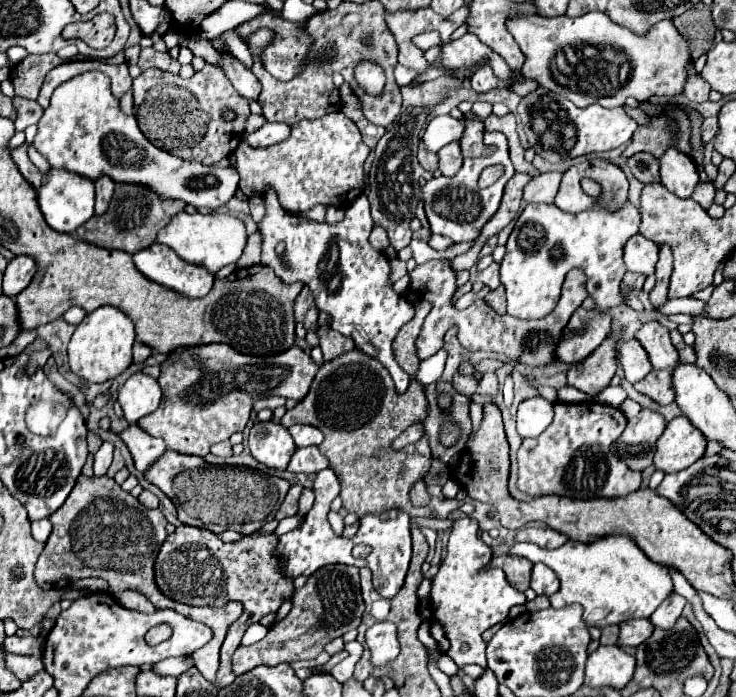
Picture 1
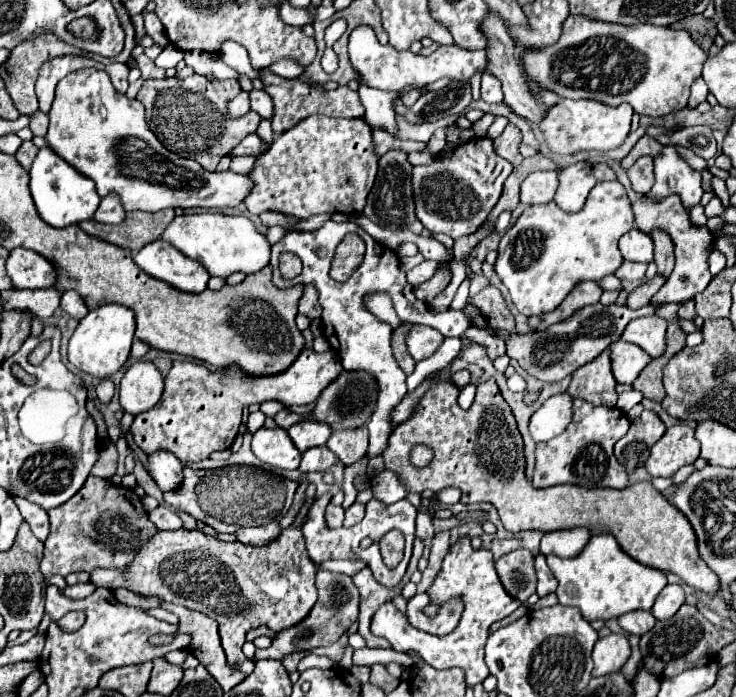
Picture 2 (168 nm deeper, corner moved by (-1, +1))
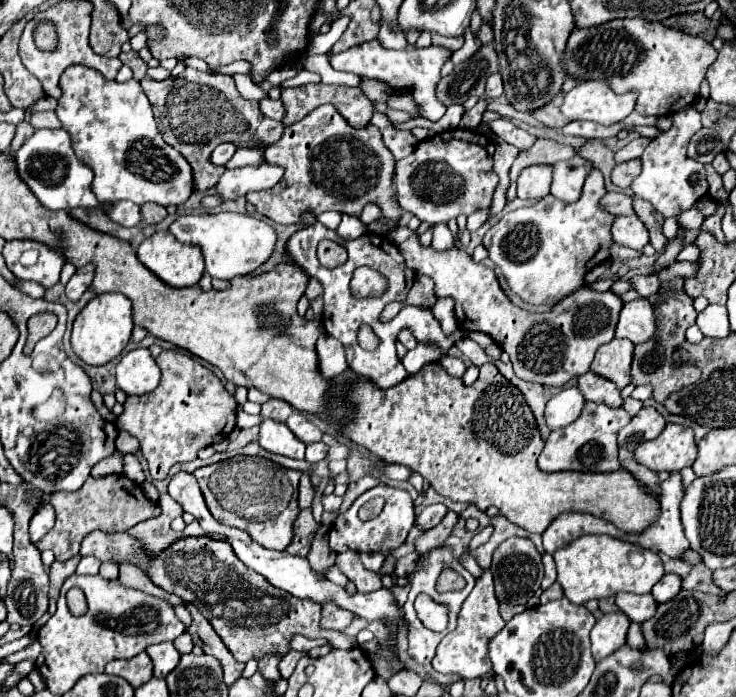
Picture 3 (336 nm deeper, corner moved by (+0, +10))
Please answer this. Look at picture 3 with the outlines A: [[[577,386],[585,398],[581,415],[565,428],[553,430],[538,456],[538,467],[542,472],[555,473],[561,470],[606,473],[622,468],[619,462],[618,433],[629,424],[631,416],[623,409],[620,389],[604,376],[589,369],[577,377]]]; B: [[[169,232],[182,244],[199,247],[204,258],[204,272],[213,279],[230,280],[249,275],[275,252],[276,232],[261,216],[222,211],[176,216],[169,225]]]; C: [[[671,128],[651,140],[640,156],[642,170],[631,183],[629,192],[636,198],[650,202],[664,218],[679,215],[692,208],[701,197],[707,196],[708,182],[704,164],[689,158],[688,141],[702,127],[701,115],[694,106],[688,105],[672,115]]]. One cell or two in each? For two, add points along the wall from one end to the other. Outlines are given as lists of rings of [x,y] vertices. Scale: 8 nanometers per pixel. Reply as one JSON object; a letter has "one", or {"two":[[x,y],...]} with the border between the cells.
{"A":{"two":[[585,401],[589,400],[612,407],[621,407]]},"B":"one","C":"one"}

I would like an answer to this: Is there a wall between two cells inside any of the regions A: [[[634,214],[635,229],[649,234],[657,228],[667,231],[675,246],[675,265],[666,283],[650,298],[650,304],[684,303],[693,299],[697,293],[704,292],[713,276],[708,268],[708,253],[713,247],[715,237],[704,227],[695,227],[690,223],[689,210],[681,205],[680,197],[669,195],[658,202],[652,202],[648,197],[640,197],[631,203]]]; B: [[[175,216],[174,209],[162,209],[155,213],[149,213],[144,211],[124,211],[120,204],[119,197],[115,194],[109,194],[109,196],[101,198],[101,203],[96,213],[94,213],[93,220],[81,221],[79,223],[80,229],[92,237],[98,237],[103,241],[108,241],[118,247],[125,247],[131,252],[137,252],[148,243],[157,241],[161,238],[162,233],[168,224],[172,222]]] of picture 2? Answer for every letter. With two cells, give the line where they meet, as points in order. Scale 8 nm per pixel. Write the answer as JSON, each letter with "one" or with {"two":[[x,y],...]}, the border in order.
{"A":"one","B":{"two":[[127,212],[124,220],[117,224],[107,224],[93,220]]}}

